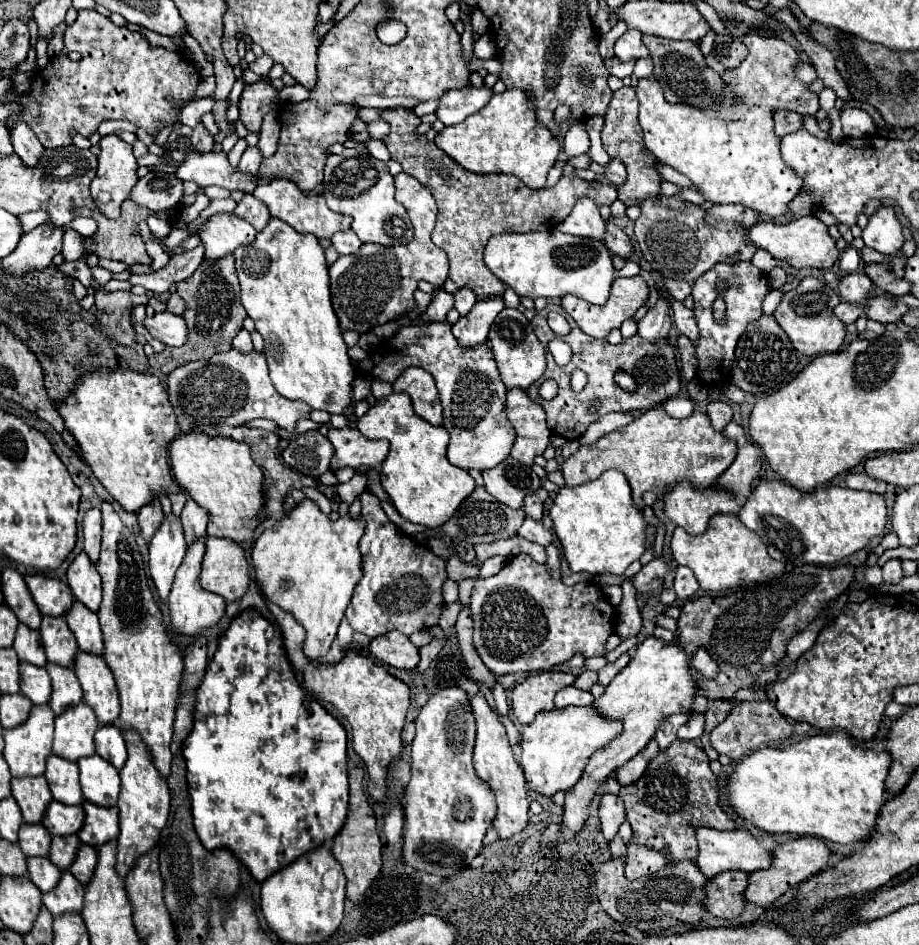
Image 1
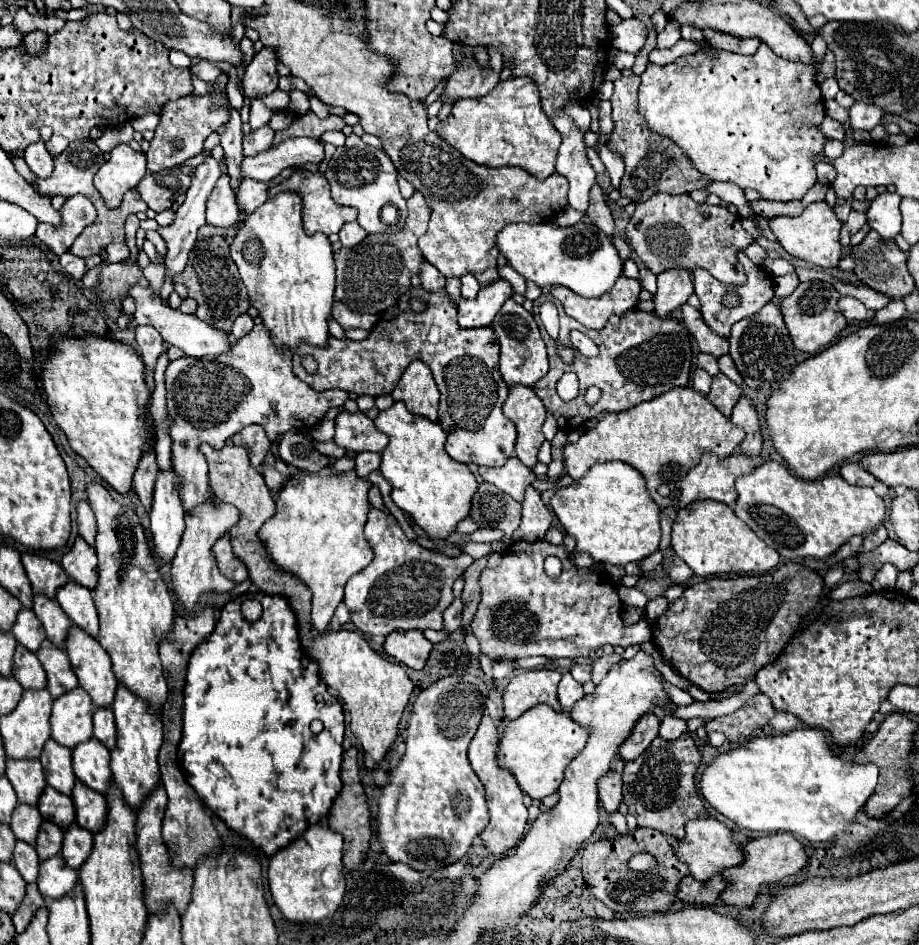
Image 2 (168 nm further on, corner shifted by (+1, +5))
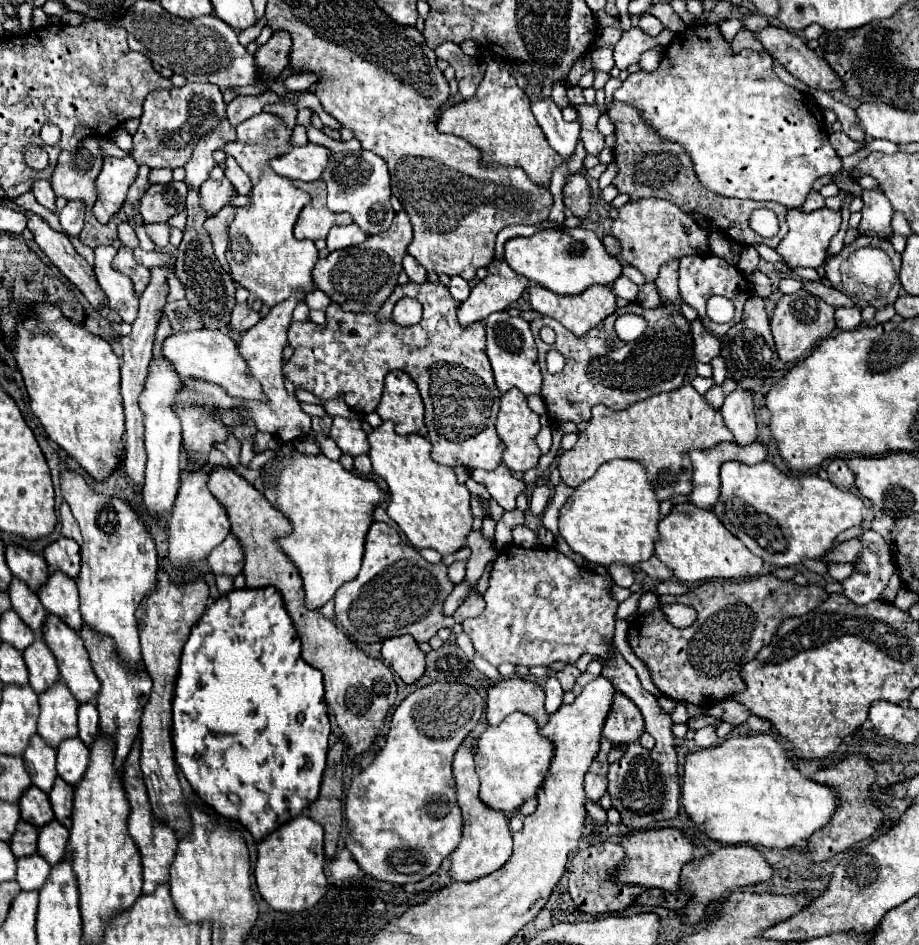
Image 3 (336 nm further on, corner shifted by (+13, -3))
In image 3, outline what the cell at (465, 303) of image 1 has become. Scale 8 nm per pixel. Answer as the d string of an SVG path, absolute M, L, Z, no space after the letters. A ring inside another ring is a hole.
M454 276L448 288L450 288L452 298L458 300L458 302L464 302L470 296L470 284L464 278L460 278L460 276Z

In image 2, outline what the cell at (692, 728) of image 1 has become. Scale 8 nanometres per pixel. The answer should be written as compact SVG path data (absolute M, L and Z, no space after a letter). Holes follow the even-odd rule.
M676 716L662 718L660 732L658 732L660 738L664 738L664 740L676 740L680 736L680 732L686 732L686 720L676 718Z

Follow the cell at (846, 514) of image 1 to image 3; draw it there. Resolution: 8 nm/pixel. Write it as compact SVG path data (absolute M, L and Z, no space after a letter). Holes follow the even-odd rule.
M766 460L754 466L724 462L720 482L722 494L712 512L750 552L774 566L800 566L804 560L824 558L840 532L860 526L864 520L864 504L856 494L840 490L820 476L784 474Z

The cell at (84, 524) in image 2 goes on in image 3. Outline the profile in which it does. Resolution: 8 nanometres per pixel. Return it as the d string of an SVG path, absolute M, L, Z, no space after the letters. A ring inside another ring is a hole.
M62 502L62 506L60 506L60 518L62 518L62 536L64 538L72 538L78 544L82 544L82 534L80 534L78 522L72 516L72 512L70 512L70 508L68 508L66 502Z

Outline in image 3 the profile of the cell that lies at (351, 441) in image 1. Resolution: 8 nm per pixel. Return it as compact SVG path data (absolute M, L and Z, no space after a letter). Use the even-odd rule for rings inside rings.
M334 418L330 438L338 444L338 448L344 454L350 454L352 458L360 454L368 454L370 446L366 440L366 432L360 426L360 420L348 420L348 418Z

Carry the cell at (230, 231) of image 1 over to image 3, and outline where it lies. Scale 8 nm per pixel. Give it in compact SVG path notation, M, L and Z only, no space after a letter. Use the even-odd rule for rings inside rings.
M228 178L222 180L206 180L200 186L200 204L208 216L214 216L232 196L234 188Z

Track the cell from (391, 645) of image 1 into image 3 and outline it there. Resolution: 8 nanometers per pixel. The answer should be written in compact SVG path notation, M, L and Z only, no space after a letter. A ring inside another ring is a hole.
M412 636L384 640L380 654L406 684L414 684L424 674L424 652Z

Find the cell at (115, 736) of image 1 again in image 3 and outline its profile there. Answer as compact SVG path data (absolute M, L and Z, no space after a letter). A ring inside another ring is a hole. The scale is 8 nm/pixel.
M82 704L78 708L78 728L80 728L80 740L86 744L86 746L92 746L94 738L98 736L100 732L100 722L98 722L98 712L96 712L96 706L94 704Z

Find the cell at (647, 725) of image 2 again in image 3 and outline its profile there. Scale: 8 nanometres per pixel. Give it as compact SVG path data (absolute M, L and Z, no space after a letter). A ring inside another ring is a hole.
M616 692L612 712L608 714L608 722L604 724L602 736L612 742L612 746L626 748L630 742L636 742L644 732L644 718L636 704L628 700L624 694Z

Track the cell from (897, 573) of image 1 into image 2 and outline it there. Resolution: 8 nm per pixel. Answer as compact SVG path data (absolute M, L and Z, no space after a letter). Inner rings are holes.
M882 564L882 568L876 572L876 576L874 576L874 580L872 580L872 588L874 588L876 592L894 588L896 578L898 578L898 568L896 568L894 564Z

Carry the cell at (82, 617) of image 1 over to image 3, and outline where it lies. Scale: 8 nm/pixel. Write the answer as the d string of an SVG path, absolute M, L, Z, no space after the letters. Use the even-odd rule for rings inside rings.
M52 572L44 588L40 588L38 598L50 614L60 616L60 620L64 620L74 632L80 632L82 616L78 608L76 582L72 578L64 576L62 572Z

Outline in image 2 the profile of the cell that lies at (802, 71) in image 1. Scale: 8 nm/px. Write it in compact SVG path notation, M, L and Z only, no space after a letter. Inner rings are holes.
M817 35L811 44L811 48L814 56L816 56L816 62L818 62L815 67L818 68L822 63L823 58L825 57L827 51L827 44L820 35Z

